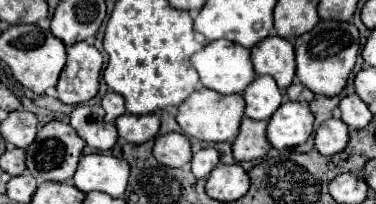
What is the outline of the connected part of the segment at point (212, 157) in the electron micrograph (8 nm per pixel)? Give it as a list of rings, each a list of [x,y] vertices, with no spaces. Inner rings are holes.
[[[212,146],[200,148],[198,152],[194,152],[192,158],[192,174],[196,178],[208,178],[208,174],[216,168],[218,164],[218,152]]]

